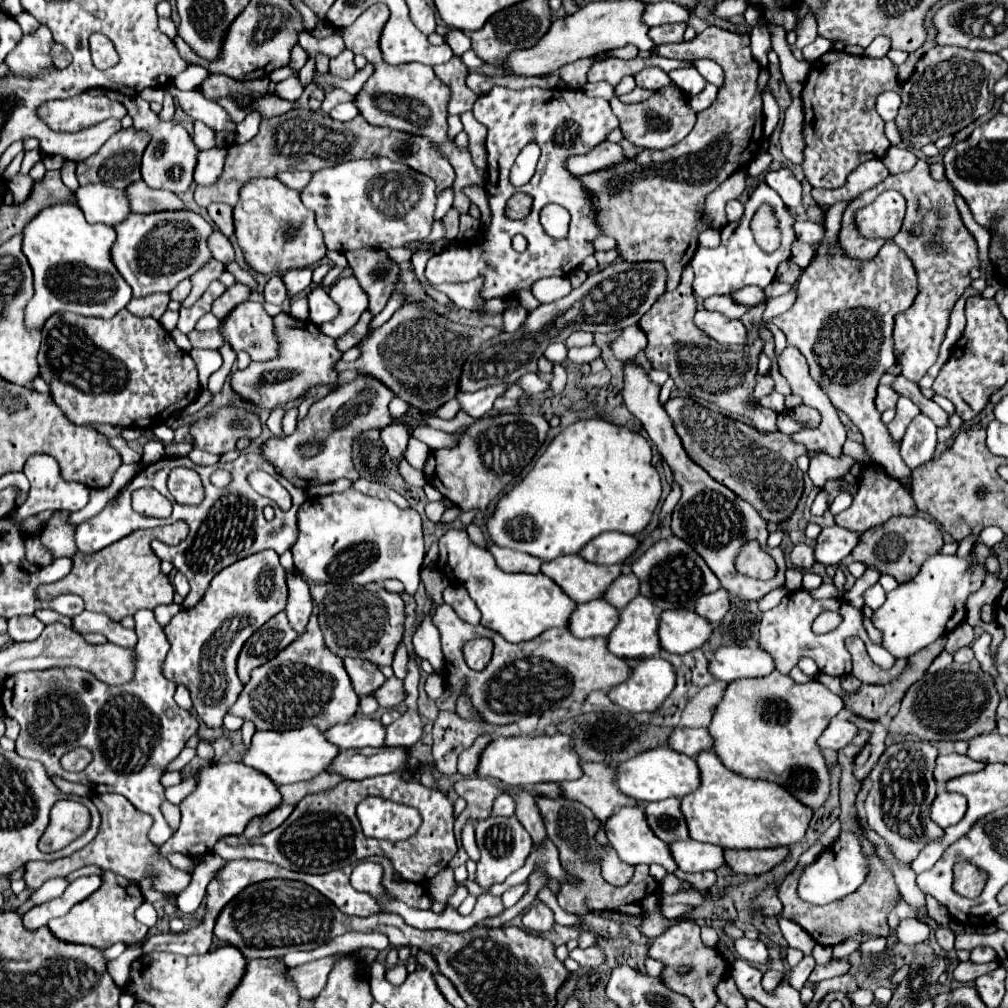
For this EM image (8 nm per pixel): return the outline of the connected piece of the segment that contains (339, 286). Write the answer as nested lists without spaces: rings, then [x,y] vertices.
[[[355,276],[339,278],[331,286],[331,298],[333,298],[333,302],[337,302],[341,306],[341,316],[337,320],[321,324],[319,328],[325,336],[337,340],[345,332],[349,332],[349,328],[353,328],[353,324],[357,324],[359,316],[367,310],[369,300],[367,300],[367,294],[363,292],[363,288],[357,284]]]

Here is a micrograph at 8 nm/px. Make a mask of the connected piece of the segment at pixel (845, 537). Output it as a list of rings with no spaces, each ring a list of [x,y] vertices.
[[[837,524],[831,528],[823,528],[815,542],[815,560],[837,566],[853,552],[853,548],[859,544],[859,538],[859,532],[849,532],[847,528],[841,528]]]

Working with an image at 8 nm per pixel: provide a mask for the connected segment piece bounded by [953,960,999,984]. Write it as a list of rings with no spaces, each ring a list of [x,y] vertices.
[[[997,960],[993,962],[987,962],[987,964],[975,964],[975,962],[959,962],[959,966],[953,970],[953,976],[955,980],[967,984],[967,982],[973,982],[975,978],[983,976],[983,974],[989,974],[991,970],[995,970],[999,966]]]

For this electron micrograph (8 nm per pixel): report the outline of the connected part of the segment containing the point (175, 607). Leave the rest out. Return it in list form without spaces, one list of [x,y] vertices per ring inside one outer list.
[[[167,604],[167,606],[157,606],[155,608],[155,618],[157,618],[157,622],[161,624],[161,626],[167,626],[169,624],[169,620],[181,610],[183,606],[179,606],[179,604]]]

